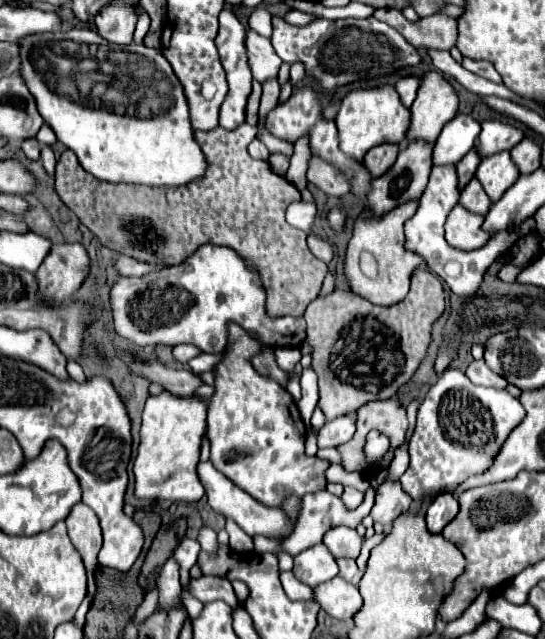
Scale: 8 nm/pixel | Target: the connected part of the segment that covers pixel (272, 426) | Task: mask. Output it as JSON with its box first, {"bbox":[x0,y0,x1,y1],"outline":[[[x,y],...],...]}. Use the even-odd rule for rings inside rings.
{"bbox":[207,323,329,507],"outline":[[[229,323],[229,337],[227,337],[227,347],[229,353],[225,353],[225,361],[213,369],[215,373],[215,393],[207,401],[207,437],[211,441],[211,463],[217,471],[221,471],[225,477],[229,477],[235,485],[245,489],[249,495],[259,499],[263,505],[269,507],[279,507],[281,501],[289,493],[297,493],[299,497],[307,493],[315,493],[325,489],[325,477],[323,471],[329,467],[327,461],[321,461],[317,457],[307,457],[303,443],[305,443],[305,425],[301,421],[301,415],[297,411],[295,401],[291,395],[277,385],[277,381],[269,381],[269,377],[261,377],[253,365],[249,365],[249,357],[257,353],[257,341],[249,341],[245,337],[245,331]]]}

